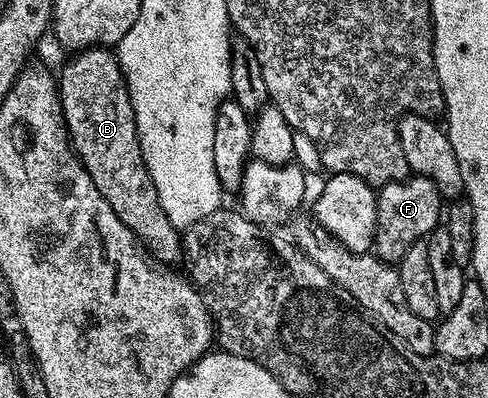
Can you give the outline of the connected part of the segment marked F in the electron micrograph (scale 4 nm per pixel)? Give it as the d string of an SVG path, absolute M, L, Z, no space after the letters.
M411 174L406 180L390 180L377 192L374 255L380 260L397 262L413 242L424 239L428 232L440 227L444 212L444 197L440 196L437 186L429 178Z

